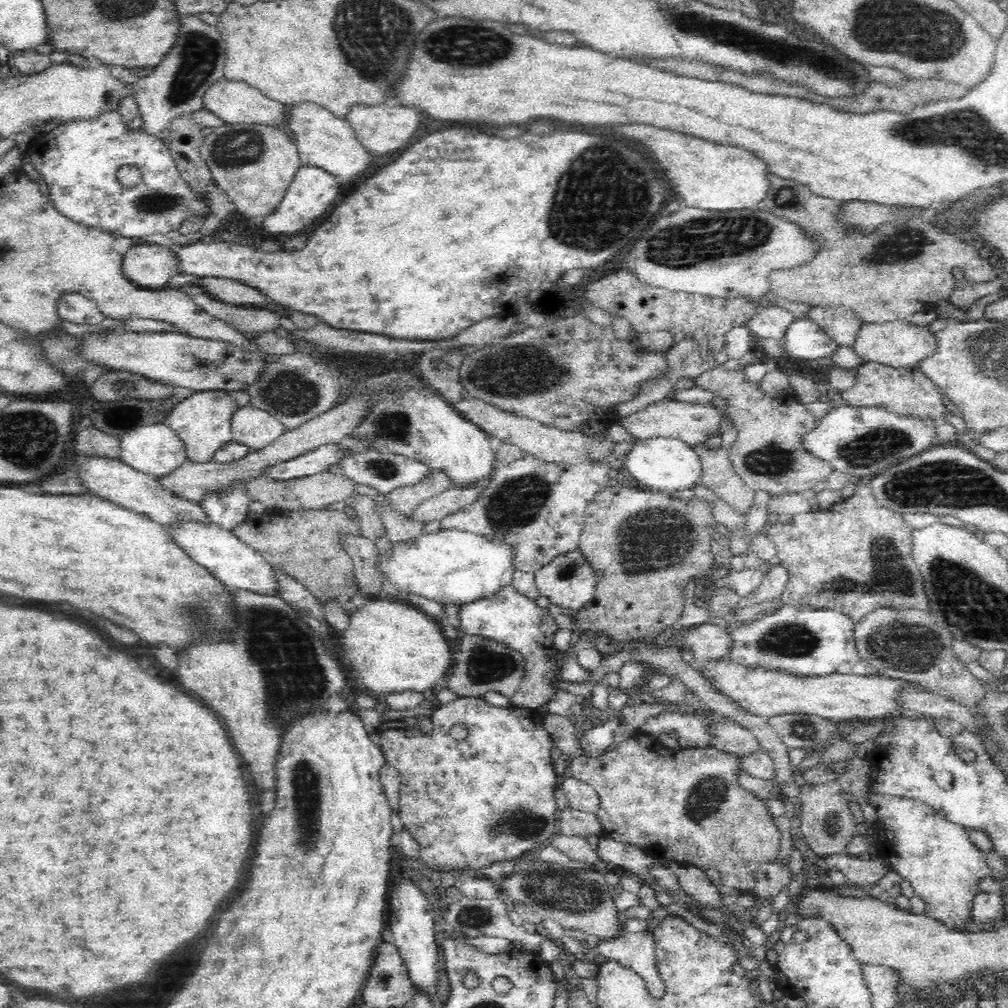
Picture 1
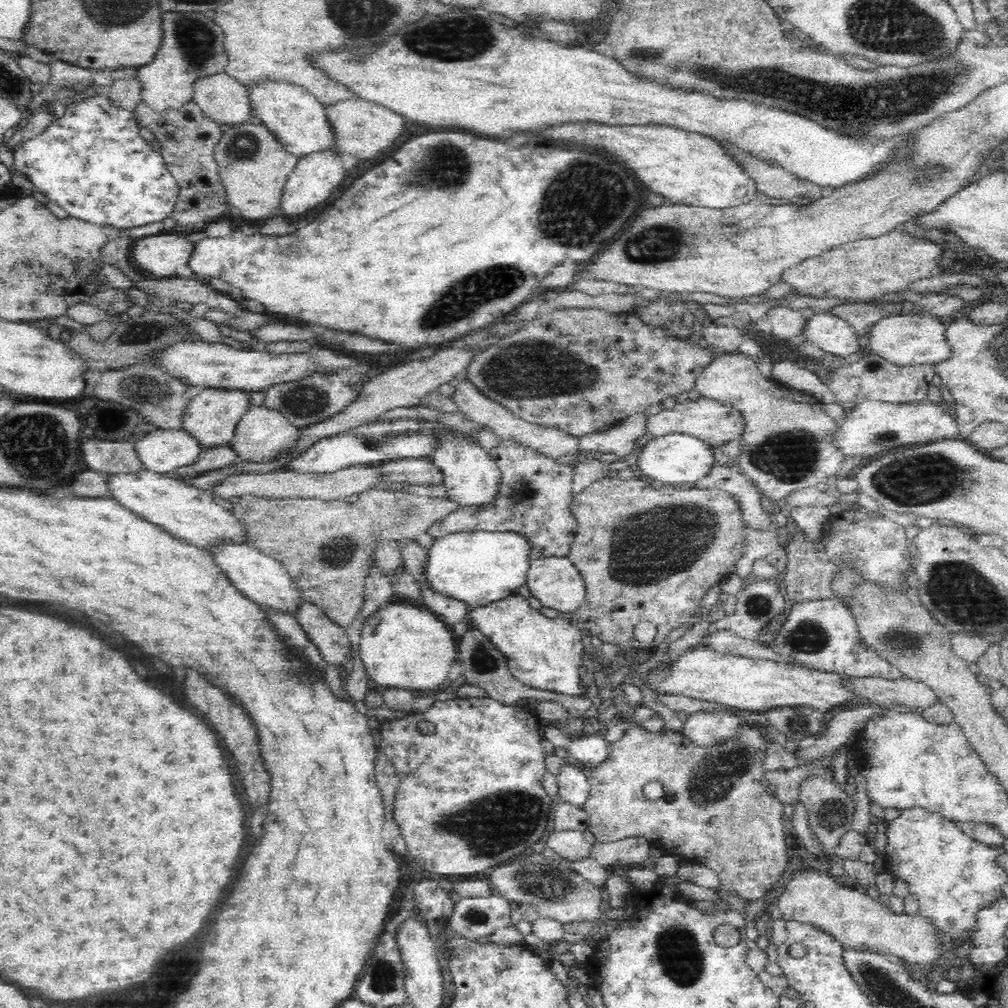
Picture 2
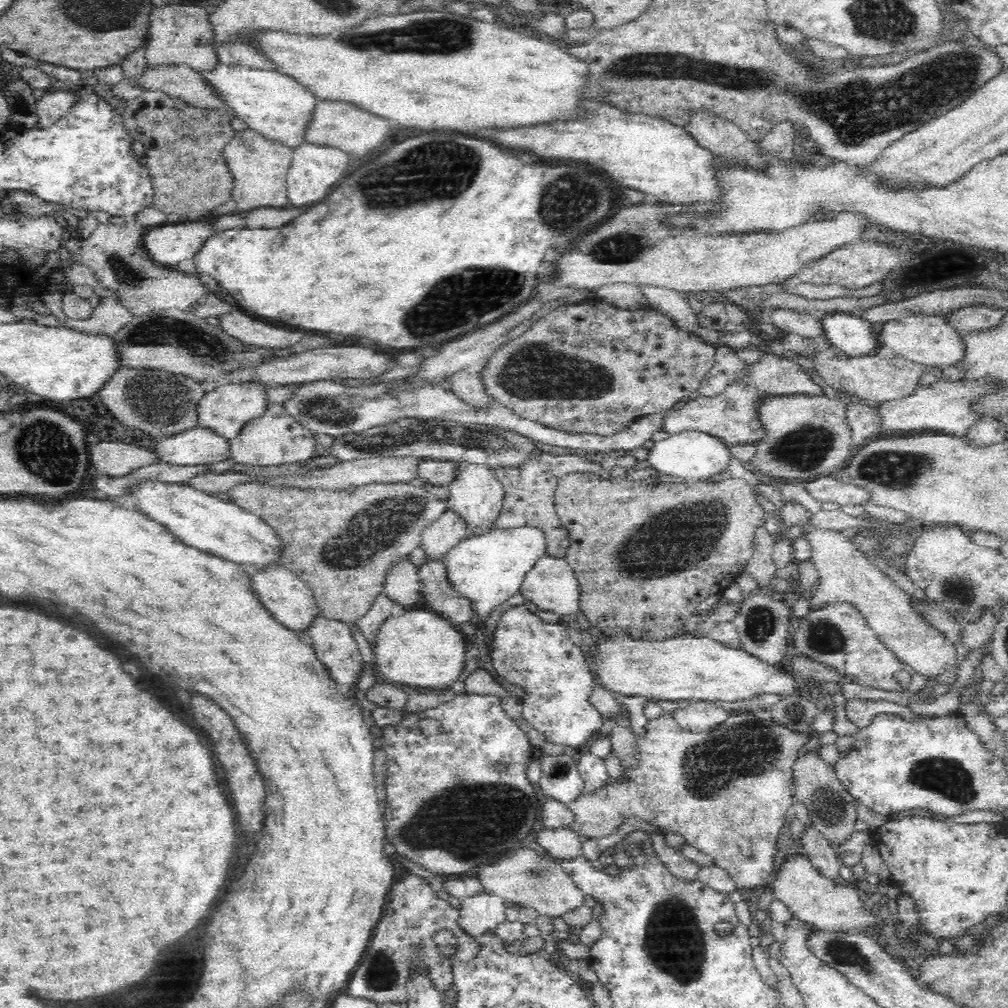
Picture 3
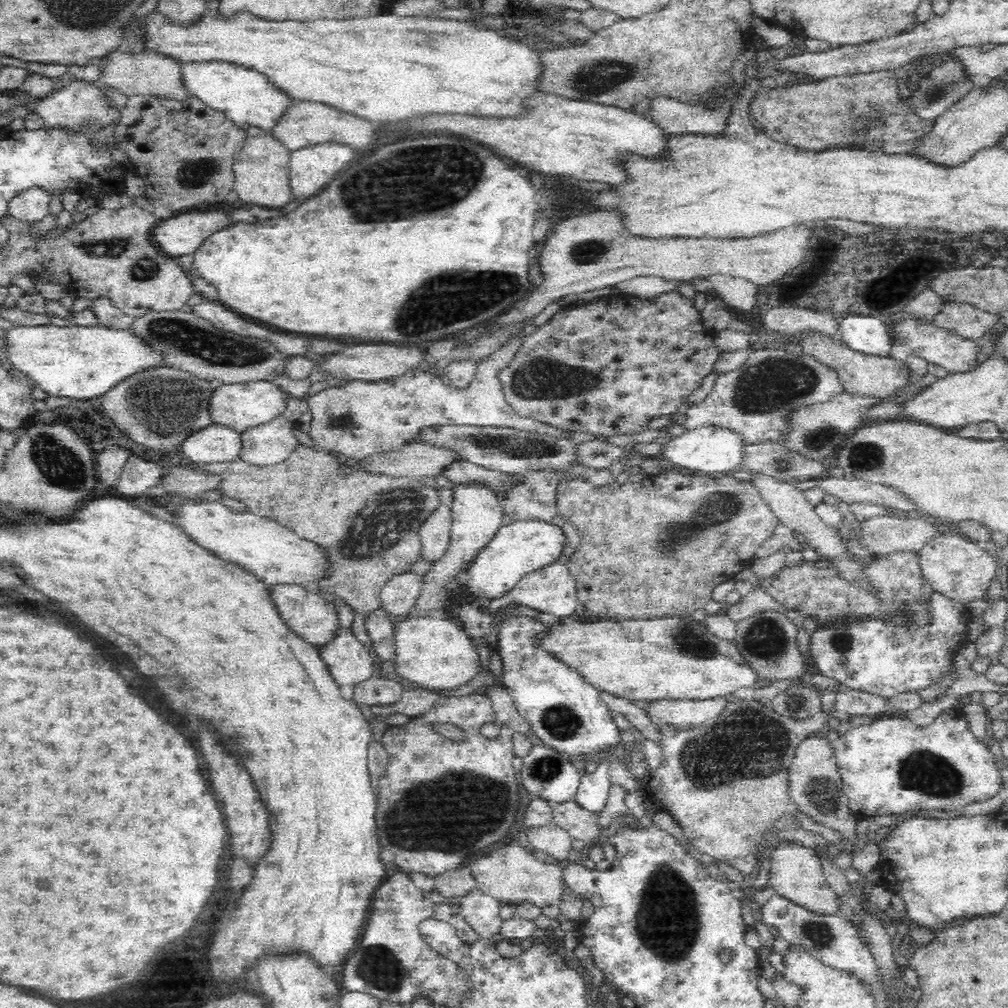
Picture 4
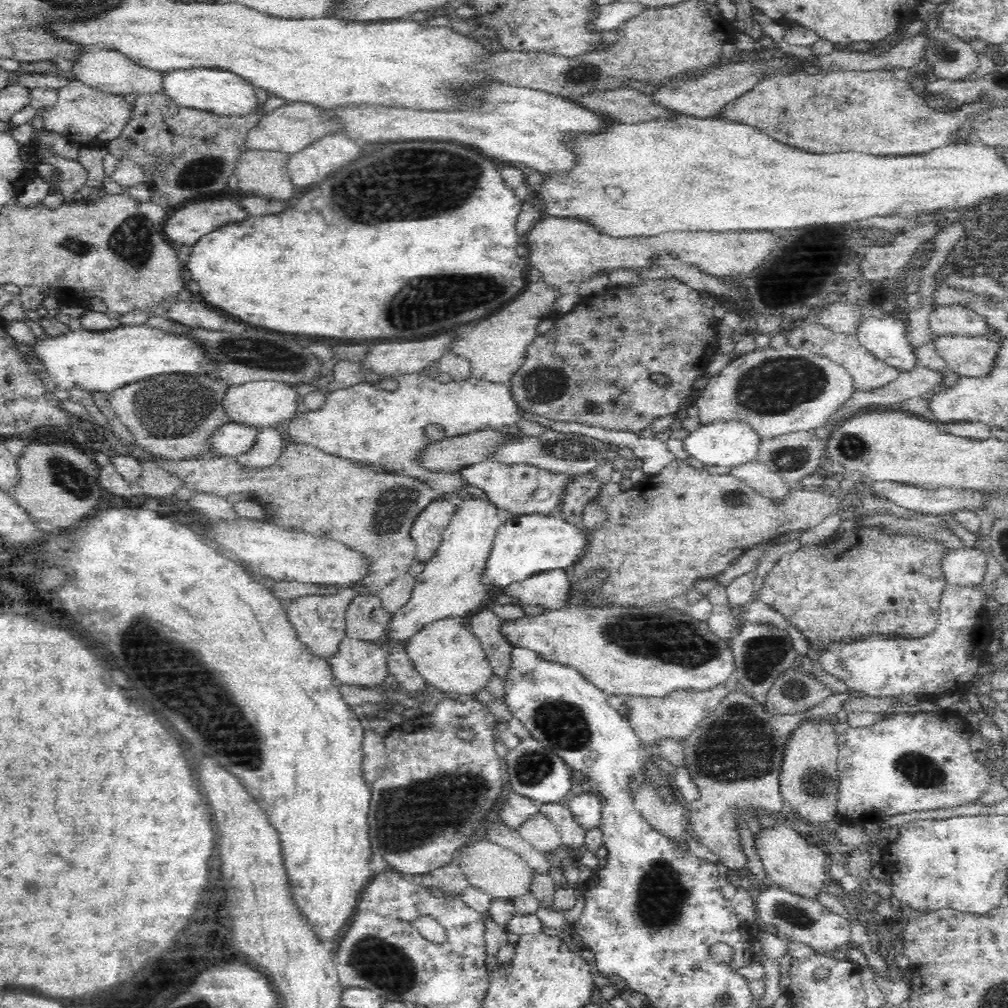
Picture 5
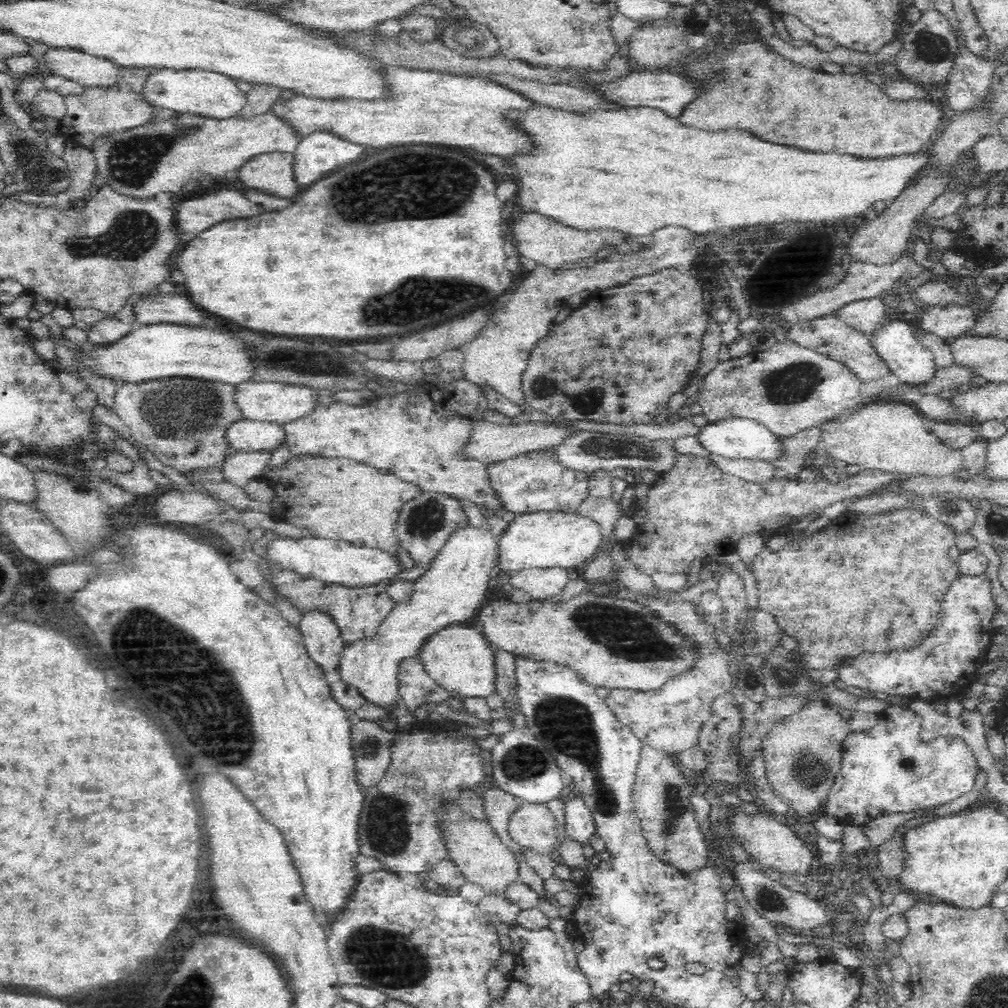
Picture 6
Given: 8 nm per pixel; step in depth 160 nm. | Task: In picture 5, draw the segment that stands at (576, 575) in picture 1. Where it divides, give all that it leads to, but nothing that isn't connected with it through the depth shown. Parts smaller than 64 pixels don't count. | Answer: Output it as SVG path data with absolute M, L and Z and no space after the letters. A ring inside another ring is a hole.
M565 569L547 570L530 575L505 587L505 593L523 604L541 605L546 610L566 605L564 597L570 590L570 572Z

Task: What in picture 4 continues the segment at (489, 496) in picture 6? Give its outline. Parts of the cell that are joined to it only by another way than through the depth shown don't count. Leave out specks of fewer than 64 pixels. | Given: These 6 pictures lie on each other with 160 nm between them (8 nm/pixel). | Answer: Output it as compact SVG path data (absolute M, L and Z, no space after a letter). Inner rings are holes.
M512 340L486 360L478 362L474 380L464 388L455 387L438 374L418 368L390 379L351 379L345 386L323 389L308 396L312 415L310 438L319 448L360 462L414 443L424 428L437 425L496 426L568 437L568 431L519 415L508 404L499 374L512 362L521 344Z

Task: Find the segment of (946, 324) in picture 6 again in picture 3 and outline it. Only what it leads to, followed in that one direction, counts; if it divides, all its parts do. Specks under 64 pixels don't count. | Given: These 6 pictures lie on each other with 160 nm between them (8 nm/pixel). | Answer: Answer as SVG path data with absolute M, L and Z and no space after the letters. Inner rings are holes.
M987 305L968 306L954 310L946 318L948 325L963 337L970 332L990 330L1002 323L1004 311Z

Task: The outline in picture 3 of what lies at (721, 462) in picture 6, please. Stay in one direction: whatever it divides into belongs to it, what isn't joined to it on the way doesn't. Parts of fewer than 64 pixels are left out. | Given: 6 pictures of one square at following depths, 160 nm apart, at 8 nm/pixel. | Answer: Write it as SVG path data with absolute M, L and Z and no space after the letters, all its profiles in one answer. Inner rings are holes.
M784 501L780 508L782 522L786 526L800 526L801 534L806 536L812 548L811 561L819 574L817 592L810 601L810 611L818 610L827 602L849 602L866 617L868 625L878 633L880 640L891 652L894 652L900 661L906 662L917 672L925 674L927 678L936 679L938 683L952 685L957 681L956 662L957 652L954 644L946 639L944 633L935 627L929 628L927 621L920 618L911 609L911 596L908 596L892 579L874 566L856 547L853 539L844 536L842 532L834 532L816 525L812 525L812 514L796 502Z

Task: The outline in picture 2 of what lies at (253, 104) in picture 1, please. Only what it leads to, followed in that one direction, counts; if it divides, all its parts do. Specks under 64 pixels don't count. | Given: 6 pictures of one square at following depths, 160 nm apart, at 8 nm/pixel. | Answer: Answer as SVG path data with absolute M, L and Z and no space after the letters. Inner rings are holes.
M225 72L197 78L191 100L206 116L219 123L233 125L252 122L244 84Z

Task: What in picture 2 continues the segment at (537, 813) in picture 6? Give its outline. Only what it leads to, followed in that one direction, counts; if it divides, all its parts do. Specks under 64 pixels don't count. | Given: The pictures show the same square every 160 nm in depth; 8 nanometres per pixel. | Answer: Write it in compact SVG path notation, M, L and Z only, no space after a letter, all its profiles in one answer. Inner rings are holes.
M561 830L548 836L546 847L569 861L577 861L590 856L593 845L586 842L582 831Z

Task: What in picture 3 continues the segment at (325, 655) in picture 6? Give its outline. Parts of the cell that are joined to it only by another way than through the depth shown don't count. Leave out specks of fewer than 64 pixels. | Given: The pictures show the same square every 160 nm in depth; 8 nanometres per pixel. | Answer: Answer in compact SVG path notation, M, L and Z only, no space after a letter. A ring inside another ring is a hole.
M283 565L270 566L266 570L250 569L252 589L260 601L272 613L272 616L290 630L303 633L308 630L316 618L321 616L322 609L316 601L314 591L300 577Z

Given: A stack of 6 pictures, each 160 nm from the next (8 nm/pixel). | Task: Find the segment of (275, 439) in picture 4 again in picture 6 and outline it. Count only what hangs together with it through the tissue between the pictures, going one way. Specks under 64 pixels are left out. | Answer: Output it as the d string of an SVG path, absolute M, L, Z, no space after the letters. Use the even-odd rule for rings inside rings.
M238 450L221 466L222 476L237 487L248 486L253 480L259 480L270 460L272 452L248 452Z

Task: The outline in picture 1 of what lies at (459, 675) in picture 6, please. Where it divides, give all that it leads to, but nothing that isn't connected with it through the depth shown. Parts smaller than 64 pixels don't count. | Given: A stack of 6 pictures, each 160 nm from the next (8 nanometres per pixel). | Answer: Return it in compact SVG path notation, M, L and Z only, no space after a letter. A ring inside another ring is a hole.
M372 599L350 615L348 630L342 631L339 638L344 648L344 664L352 669L351 673L362 674L368 692L378 698L387 694L426 690L434 690L434 685L445 677L452 663L452 646L450 639L443 633L442 624L435 617L424 611L409 607L406 604Z

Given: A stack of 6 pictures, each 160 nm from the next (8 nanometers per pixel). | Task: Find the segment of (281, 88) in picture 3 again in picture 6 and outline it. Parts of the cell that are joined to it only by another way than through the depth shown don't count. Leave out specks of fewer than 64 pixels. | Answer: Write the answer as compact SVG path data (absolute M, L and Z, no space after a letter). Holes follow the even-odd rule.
M157 69L144 82L142 93L148 102L160 109L217 119L236 117L247 101L246 91L237 87L235 79L202 69Z

